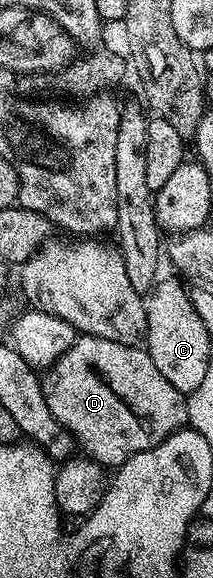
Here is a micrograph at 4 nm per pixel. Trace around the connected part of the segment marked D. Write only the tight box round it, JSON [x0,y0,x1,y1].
[43,336,189,468]

